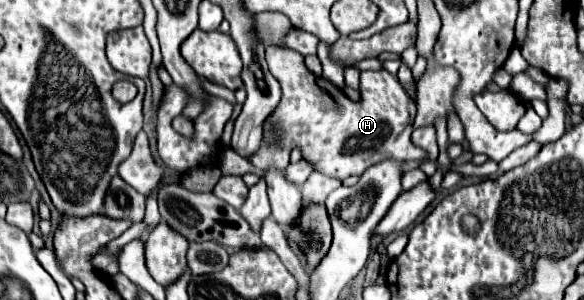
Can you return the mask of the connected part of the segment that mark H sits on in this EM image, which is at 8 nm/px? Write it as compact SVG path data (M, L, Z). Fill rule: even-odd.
M267 47L267 63L271 75L283 89L281 103L269 115L264 124L259 150L249 161L260 170L271 167L286 169L293 149L301 147L303 159L315 165L319 173L345 179L349 175L361 175L371 165L397 159L397 161L421 161L427 153L411 143L413 119L417 113L415 97L399 83L397 75L387 71L361 71L361 101L353 103L341 95L341 91L329 85L323 77L315 77L303 63L303 55L293 49ZM276 137L281 137L280 143Z

